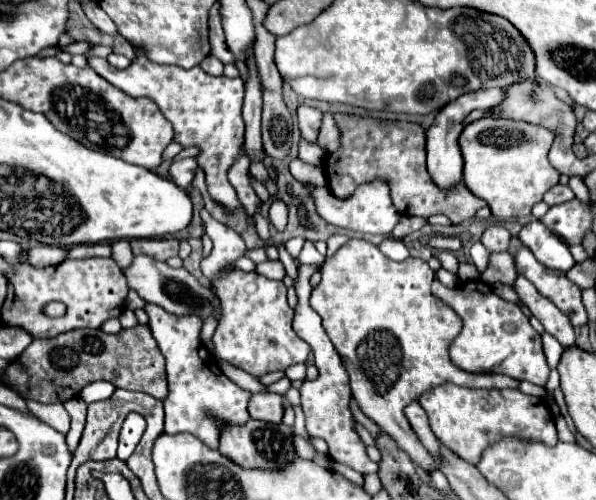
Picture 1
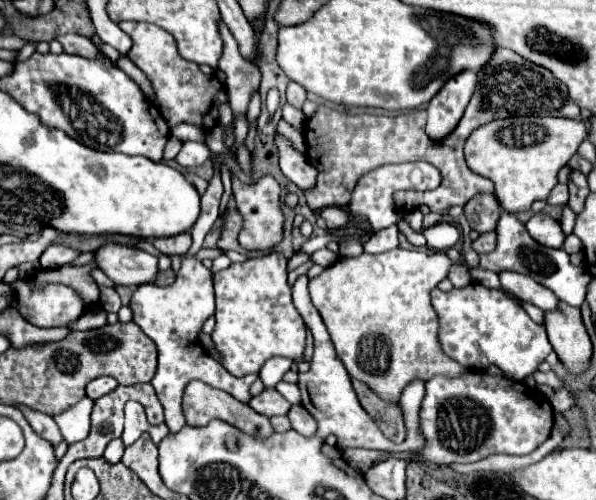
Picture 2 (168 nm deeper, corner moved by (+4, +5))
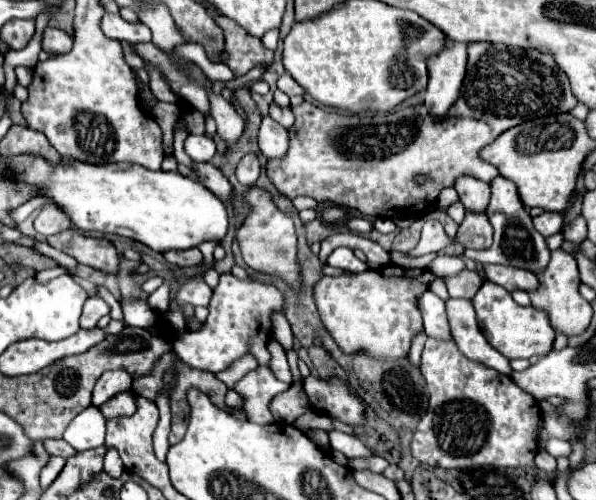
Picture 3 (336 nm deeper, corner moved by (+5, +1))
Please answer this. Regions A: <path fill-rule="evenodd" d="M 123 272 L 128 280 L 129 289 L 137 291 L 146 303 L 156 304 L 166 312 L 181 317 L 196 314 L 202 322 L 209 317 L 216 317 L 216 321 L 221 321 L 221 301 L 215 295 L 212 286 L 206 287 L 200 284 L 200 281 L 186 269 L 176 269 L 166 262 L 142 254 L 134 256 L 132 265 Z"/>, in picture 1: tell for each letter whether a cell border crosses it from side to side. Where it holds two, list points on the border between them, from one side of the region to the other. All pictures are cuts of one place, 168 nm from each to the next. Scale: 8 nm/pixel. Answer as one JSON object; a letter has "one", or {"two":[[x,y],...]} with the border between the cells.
{"A":"one"}

